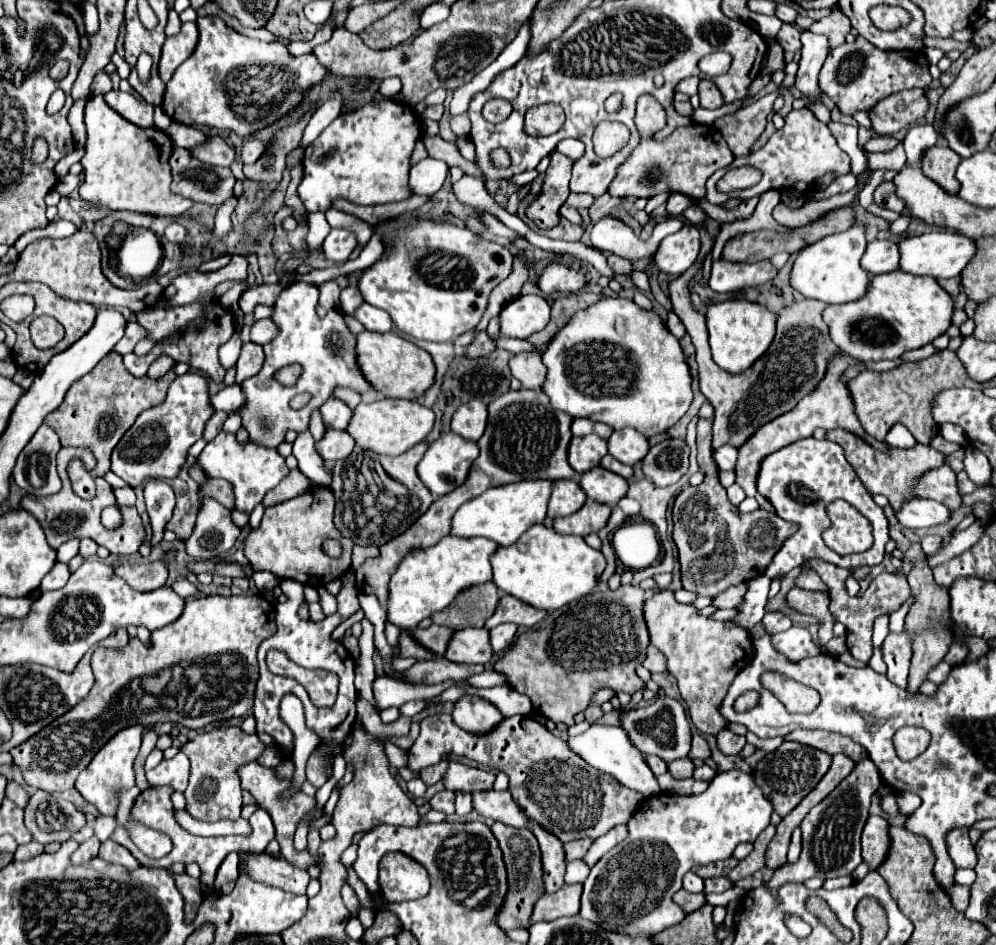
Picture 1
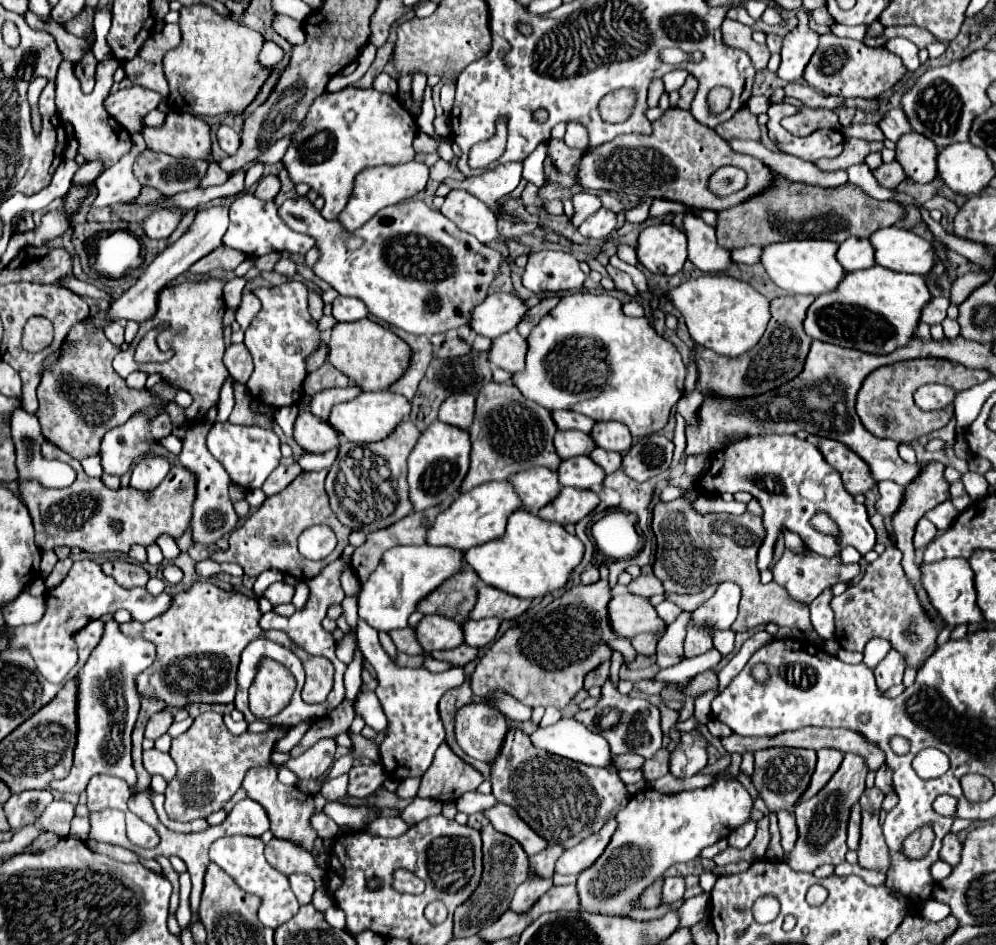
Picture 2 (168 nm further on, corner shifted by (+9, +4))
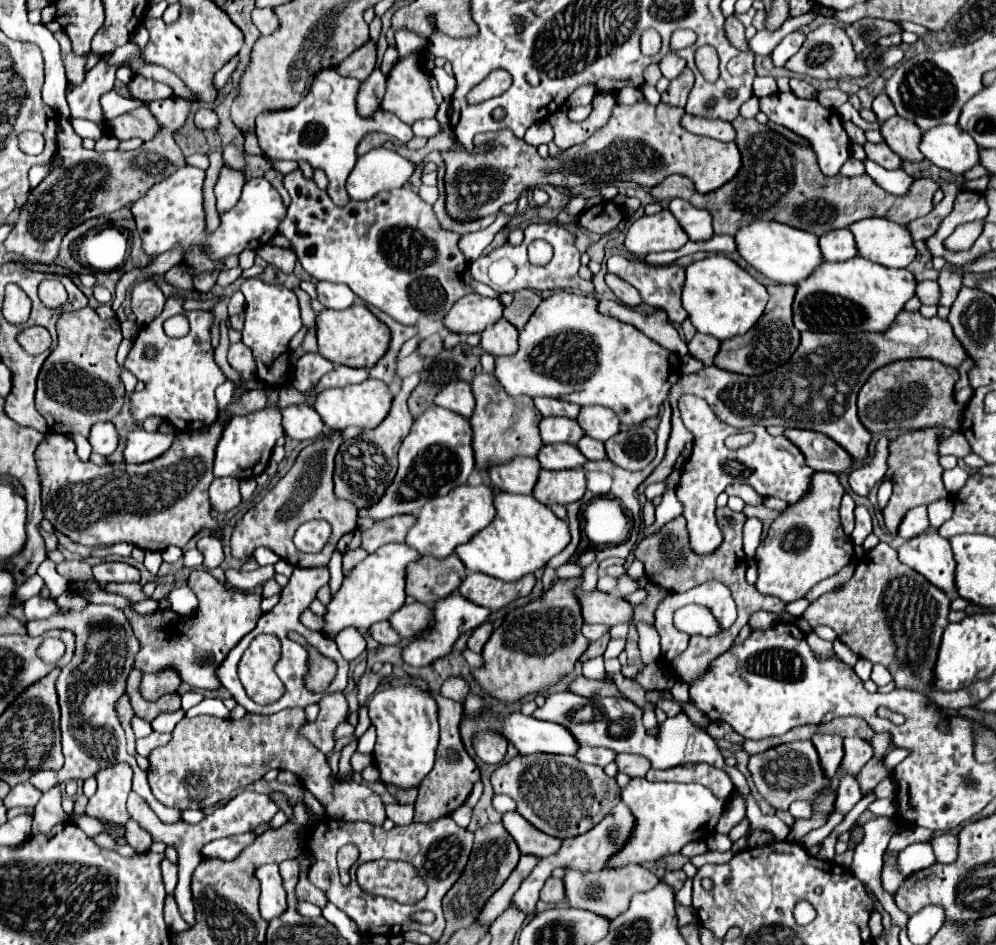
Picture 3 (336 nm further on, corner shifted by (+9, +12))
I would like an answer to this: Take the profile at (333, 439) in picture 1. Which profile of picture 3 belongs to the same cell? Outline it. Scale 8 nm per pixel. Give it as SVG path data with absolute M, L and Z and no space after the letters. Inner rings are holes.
M288 406L282 410L284 434L292 440L314 440L322 434L324 422L312 406Z

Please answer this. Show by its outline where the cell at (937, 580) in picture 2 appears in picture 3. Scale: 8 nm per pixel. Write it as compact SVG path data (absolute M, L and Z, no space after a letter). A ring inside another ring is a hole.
M928 530L906 540L898 548L898 558L902 564L926 576L928 582L942 588L946 594L956 596L954 590L956 562L952 558L952 548L948 540L942 538L938 532Z

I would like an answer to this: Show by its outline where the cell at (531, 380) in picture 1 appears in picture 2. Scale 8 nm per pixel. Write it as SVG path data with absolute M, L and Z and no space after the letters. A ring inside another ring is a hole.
M512 330L492 342L488 360L490 360L490 364L494 364L510 374L522 372L526 368L526 362L524 362L526 348L528 348L526 340L518 334L518 330Z

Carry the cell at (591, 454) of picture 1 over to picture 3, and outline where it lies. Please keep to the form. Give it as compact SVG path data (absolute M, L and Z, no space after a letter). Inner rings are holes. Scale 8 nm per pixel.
M548 416L540 420L540 438L544 444L556 444L556 442L576 444L576 440L580 440L582 434L584 432L570 418Z

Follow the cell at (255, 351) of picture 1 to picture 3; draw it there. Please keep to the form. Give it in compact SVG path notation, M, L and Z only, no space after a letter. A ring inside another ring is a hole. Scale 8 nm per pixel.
M242 342L230 344L228 362L242 378L254 378L254 372L256 372L254 356L252 356L252 352L248 352L248 348L244 348Z

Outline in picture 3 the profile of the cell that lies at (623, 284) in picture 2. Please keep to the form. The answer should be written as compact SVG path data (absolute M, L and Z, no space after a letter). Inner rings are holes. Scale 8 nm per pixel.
M606 274L606 284L610 286L610 290L616 294L616 298L626 304L628 308L634 308L638 306L642 300L640 300L640 294L636 292L636 288L632 288L628 282L620 280L618 276L612 276L612 274Z

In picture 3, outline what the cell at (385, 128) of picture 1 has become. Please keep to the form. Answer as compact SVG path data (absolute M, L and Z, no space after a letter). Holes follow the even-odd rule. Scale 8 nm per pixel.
M326 68L314 76L310 92L298 106L286 110L266 110L256 118L256 134L264 154L276 160L308 160L312 168L322 168L328 176L328 194L332 202L336 202L336 206L344 206L350 200L346 192L346 178L356 164L356 146L364 134L384 132L404 144L414 136L408 124L384 110L376 112L376 116L372 118L358 116L358 86L358 80L340 76L334 68Z

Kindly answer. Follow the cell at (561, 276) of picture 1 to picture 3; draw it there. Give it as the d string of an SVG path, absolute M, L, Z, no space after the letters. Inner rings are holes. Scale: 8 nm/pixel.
M534 222L534 224L530 224L526 228L526 234L524 234L522 244L518 244L518 246L504 244L504 246L496 248L494 252L490 252L488 256L480 256L478 260L474 260L470 264L470 274L472 274L474 280L484 282L490 288L494 288L498 294L504 294L504 292L514 294L520 288L532 288L532 290L538 290L538 292L544 292L544 290L580 290L586 296L594 296L596 294L594 292L594 284L592 282L586 282L586 280L582 280L578 276L580 252L576 250L574 240L576 240L576 236L566 226L562 226L558 222L554 222L554 224ZM536 238L546 240L554 248L554 256L552 256L552 260L546 266L534 266L534 264L528 262L526 246L532 240L536 240Z

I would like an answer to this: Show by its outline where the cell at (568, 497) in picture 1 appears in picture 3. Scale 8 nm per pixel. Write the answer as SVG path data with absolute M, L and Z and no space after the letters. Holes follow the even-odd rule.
M514 456L510 462L496 464L486 470L492 486L512 494L530 494L536 484L538 472L540 472L538 460L524 456Z

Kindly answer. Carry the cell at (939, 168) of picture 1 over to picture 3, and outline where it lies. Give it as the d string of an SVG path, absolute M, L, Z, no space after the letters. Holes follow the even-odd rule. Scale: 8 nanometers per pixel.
M892 116L880 124L880 134L884 136L884 142L902 158L908 162L920 162L924 156L920 156L918 144L920 144L920 128L912 124L910 120L904 120L900 116Z

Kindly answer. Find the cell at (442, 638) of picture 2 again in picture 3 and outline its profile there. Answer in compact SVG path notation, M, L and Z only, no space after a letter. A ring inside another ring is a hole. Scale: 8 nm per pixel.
M420 602L404 604L388 618L388 622L406 640L418 636L428 626L428 622L432 622L432 608Z

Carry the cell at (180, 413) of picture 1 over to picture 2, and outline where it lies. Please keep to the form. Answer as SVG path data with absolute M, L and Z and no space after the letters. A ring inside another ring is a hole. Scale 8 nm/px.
M160 412L152 418L146 414L134 414L126 424L116 426L110 432L106 432L102 446L100 446L100 458L102 458L104 472L112 476L124 476L134 464L134 460L148 456L152 444L158 444L162 438L170 436L170 432L172 432L172 424L166 412Z

